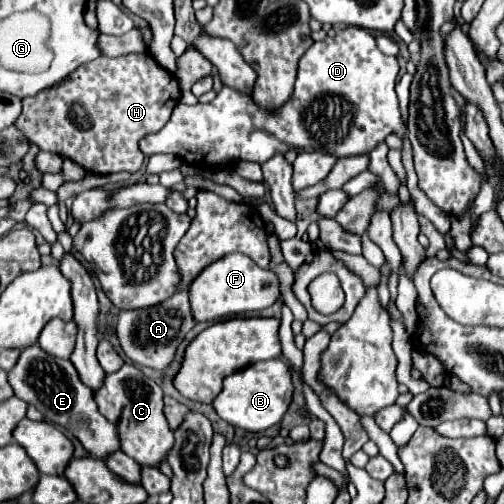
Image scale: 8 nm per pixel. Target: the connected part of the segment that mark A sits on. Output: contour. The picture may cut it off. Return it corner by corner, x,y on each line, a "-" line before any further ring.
187,286
181,288
179,292
175,292
175,296
171,296
163,304
143,308
143,310
125,310
125,312
119,314
117,336
121,340
121,346
123,346
125,354
135,364
149,366
149,368
155,368
155,370
161,370
161,368
169,366
169,362
175,356
177,346
181,344
185,334
195,326
195,320
193,320
191,310
189,310
187,290
189,290

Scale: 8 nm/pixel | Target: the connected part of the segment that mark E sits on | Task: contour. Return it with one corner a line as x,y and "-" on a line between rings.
27,346
21,350
15,368
9,372
9,384
15,396
33,404
45,416
45,420
67,428
91,456
107,460
111,454
121,450
121,440
115,424
101,416
93,392
83,386
69,360
55,358
43,352
39,346

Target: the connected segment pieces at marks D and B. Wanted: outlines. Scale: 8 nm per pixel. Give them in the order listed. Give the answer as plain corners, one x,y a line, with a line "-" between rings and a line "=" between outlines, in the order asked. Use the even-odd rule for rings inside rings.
347,26
347,28
339,30
333,38
325,38
325,40
321,40
321,42
315,42
315,44
301,56
301,60
299,60
299,72
297,72
297,82
295,82
295,92
293,92
293,96
291,96
283,106
267,110
267,108
261,108
261,106
251,98
251,94
239,92
239,90
235,90
235,88
231,88
231,86
223,86
221,92
219,92
219,96
217,96
211,104
195,104
195,106
177,104
177,108
173,110
169,122
167,122
159,132
149,134
149,136
143,138
141,150
143,150
147,156
157,154
157,152
171,152
171,154
177,154
183,162
193,164
193,166
199,166
199,168
203,168
203,164
205,164
205,166
219,166
219,168
223,168
223,166
227,166
227,164
233,164
235,160
251,160
251,162
263,164
263,162
267,162
269,158
273,158
275,154
287,154
289,150
293,150
293,152
323,152
323,154
333,154
333,156
337,156
337,158
363,156
363,154
369,154
373,148
377,148
381,142
385,142
385,138
387,138
389,134
397,134
401,140
407,136
407,126
405,126
403,116
401,116
401,112
399,112
399,100
397,100
397,92
395,92
397,72
399,72
399,62
397,62
397,58
385,56
385,54
377,48
375,38
373,38
367,30
357,28
357,26
=
279,358
267,362
255,362
223,380
221,394
213,400
215,412
227,420
231,426
245,432
265,432
267,428
279,424
289,408
293,396
291,374
287,364

